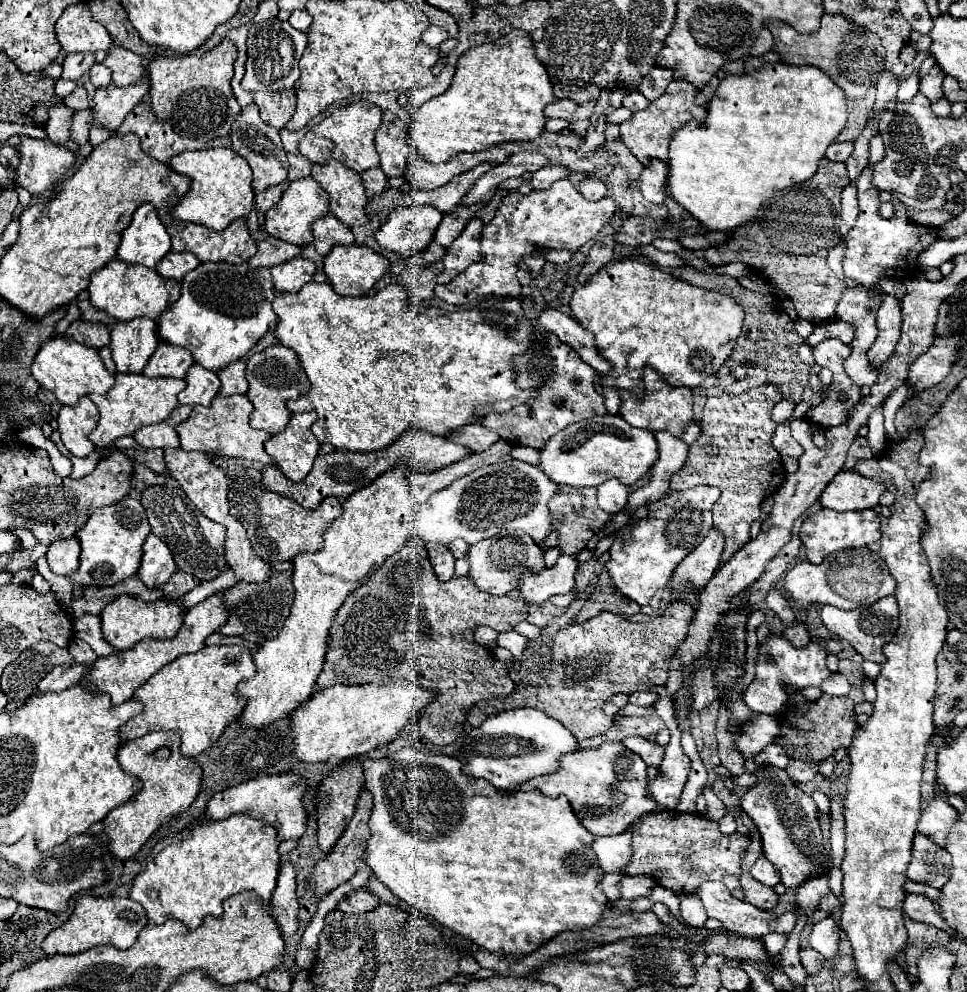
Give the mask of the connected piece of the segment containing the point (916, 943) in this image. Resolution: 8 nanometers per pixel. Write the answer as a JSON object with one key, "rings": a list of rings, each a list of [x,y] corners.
{"rings":[[[906,918],[906,930],[908,930],[908,942],[906,942],[906,964],[908,964],[908,974],[916,976],[918,974],[918,958],[922,956],[924,944],[926,942],[948,942],[950,934],[944,930],[924,924],[924,922],[914,922]]]}

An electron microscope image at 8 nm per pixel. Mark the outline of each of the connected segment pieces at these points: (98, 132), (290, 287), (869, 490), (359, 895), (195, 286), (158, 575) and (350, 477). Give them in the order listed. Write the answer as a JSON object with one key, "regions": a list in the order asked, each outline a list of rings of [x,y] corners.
{"regions":[[[[92,127],[89,131],[88,141],[92,144],[93,147],[96,147],[104,140],[107,140],[108,138],[110,138],[111,135],[112,133],[109,130],[102,129],[100,127]]],[[[292,258],[290,262],[278,264],[270,268],[272,282],[276,292],[298,292],[304,284],[308,284],[316,272],[316,266],[312,260],[306,258]]],[[[838,472],[834,480],[824,488],[820,504],[838,512],[866,510],[878,504],[878,498],[886,488],[888,482],[870,480],[858,472]]],[[[352,890],[340,904],[338,910],[346,912],[346,914],[360,914],[360,912],[370,912],[380,904],[380,900],[366,892],[366,890]]],[[[206,262],[186,274],[182,280],[182,296],[158,318],[160,338],[168,344],[188,348],[198,362],[186,372],[188,386],[178,396],[180,404],[210,406],[220,390],[216,372],[246,356],[268,332],[270,322],[276,322],[272,302],[272,282],[254,278],[248,264],[234,266],[228,262]]],[[[150,534],[144,544],[144,556],[142,556],[142,564],[138,570],[138,578],[148,588],[156,588],[156,586],[166,584],[170,576],[174,574],[174,570],[176,570],[176,562],[166,542]]],[[[406,430],[396,442],[392,442],[390,446],[378,450],[378,452],[346,452],[346,450],[334,450],[330,454],[320,454],[316,458],[316,464],[312,468],[312,472],[302,480],[302,482],[290,482],[278,468],[266,468],[262,472],[264,476],[264,486],[272,492],[278,492],[294,502],[298,502],[302,508],[314,510],[326,496],[336,496],[336,498],[348,498],[350,494],[354,494],[360,488],[366,488],[368,484],[372,484],[378,476],[382,476],[384,472],[392,470],[398,464],[406,464],[410,472],[436,472],[444,466],[450,466],[454,462],[464,460],[466,456],[470,456],[472,450],[460,444],[450,442],[448,438],[442,436],[434,436],[422,430]]]]}

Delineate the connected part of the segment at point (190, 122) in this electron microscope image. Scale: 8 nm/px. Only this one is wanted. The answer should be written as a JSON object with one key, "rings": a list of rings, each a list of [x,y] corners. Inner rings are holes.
{"rings":[[[222,40],[218,46],[214,46],[212,50],[208,50],[202,58],[198,56],[156,56],[150,64],[148,64],[148,78],[150,78],[150,102],[154,108],[154,114],[158,116],[158,120],[168,122],[174,132],[178,132],[180,136],[186,138],[194,138],[200,140],[202,144],[214,140],[214,138],[222,138],[228,136],[230,126],[236,118],[236,114],[240,112],[240,104],[236,102],[234,94],[232,94],[232,74],[234,74],[234,60],[236,60],[238,52],[236,46],[230,40]]]}

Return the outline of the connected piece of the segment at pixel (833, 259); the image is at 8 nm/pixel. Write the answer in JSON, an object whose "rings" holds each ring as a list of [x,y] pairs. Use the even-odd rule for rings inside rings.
{"rings":[[[840,242],[834,250],[830,250],[828,254],[828,264],[830,264],[830,270],[834,270],[840,278],[844,276],[842,272],[842,254],[844,254],[844,242]]]}

